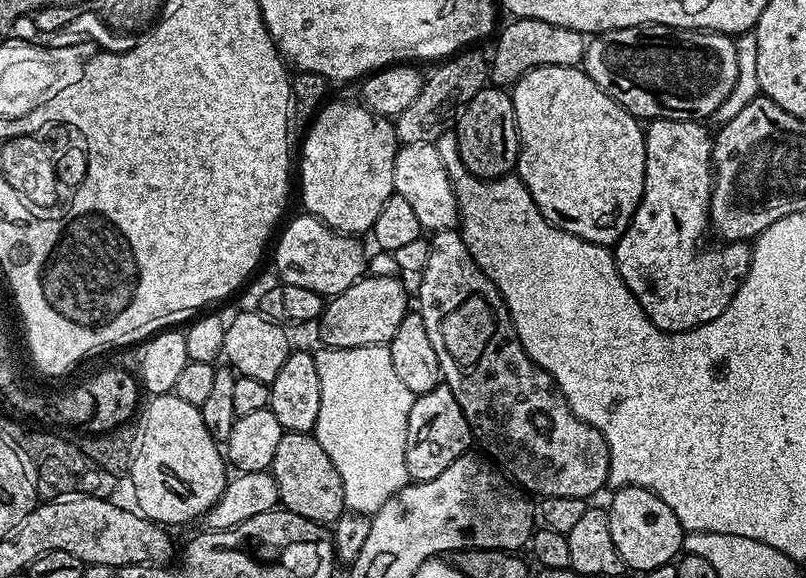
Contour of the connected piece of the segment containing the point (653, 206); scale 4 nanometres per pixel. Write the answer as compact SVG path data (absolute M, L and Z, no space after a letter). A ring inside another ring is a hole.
M654 120L647 125L644 134L644 145L646 146L646 174L644 175L644 193L640 199L640 204L636 212L632 215L630 226L622 234L622 238L614 245L614 255L616 258L616 269L619 270L624 284L634 294L636 301L642 306L644 313L664 332L691 332L693 328L717 320L718 317L730 306L734 294L742 286L746 274L750 270L752 261L752 249L744 242L720 242L717 248L704 248L704 235L709 235L710 221L708 219L708 207L712 204L712 181L714 173L712 171L712 145L714 141L713 133L704 129L705 125L698 120Z

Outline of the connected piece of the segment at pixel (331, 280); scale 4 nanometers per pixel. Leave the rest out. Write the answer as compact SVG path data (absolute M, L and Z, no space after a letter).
M299 214L288 225L283 225L276 244L276 272L283 283L290 286L303 286L314 290L318 295L331 298L342 294L355 280L365 275L364 248L352 234L335 232L326 227L316 216Z

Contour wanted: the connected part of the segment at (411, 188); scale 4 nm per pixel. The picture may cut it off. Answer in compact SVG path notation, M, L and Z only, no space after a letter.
M405 144L397 147L392 187L395 195L410 202L421 229L439 230L459 225L460 208L456 204L452 180L446 174L446 166L442 166L442 154L438 154L435 144Z

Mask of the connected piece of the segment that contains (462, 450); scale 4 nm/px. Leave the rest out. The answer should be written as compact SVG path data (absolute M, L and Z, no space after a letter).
M447 386L435 388L413 399L406 430L406 470L413 481L438 478L450 462L469 451L468 444L472 443L472 428L466 422L466 414L462 414L458 398L454 398Z

